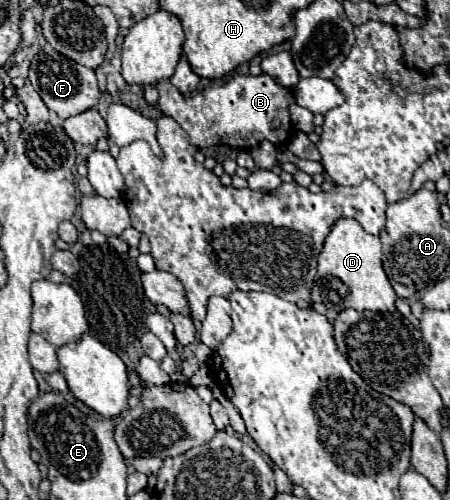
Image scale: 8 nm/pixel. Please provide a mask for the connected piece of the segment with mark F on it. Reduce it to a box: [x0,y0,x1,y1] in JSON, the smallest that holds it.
[30,51,100,119]

